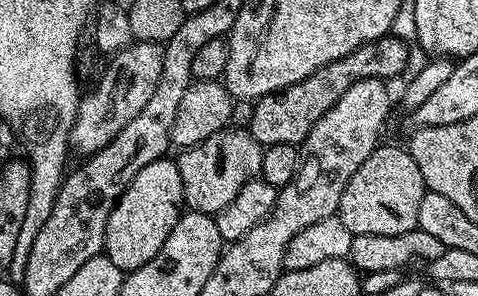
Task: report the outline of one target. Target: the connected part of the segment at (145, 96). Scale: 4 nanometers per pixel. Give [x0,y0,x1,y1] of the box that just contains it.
[69,41,163,156]

